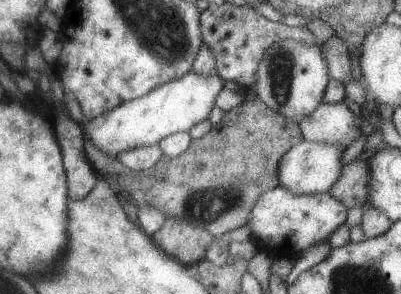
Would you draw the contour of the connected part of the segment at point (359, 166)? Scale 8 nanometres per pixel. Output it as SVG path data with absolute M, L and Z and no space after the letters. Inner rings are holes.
M367 161L344 164L336 182L327 190L348 210L364 206L368 200L369 168Z

